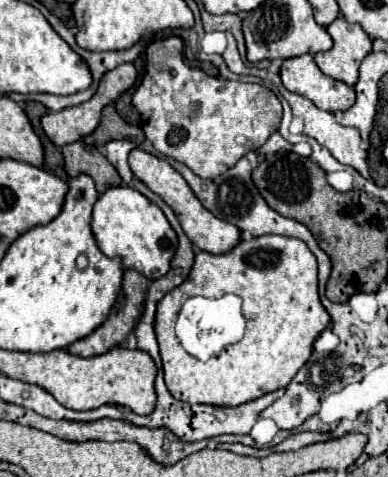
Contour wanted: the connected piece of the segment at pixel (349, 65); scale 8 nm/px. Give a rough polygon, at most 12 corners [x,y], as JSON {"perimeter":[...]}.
{"perimeter":[[335,18],[333,48],[315,54],[323,74],[353,86],[371,38]]}

